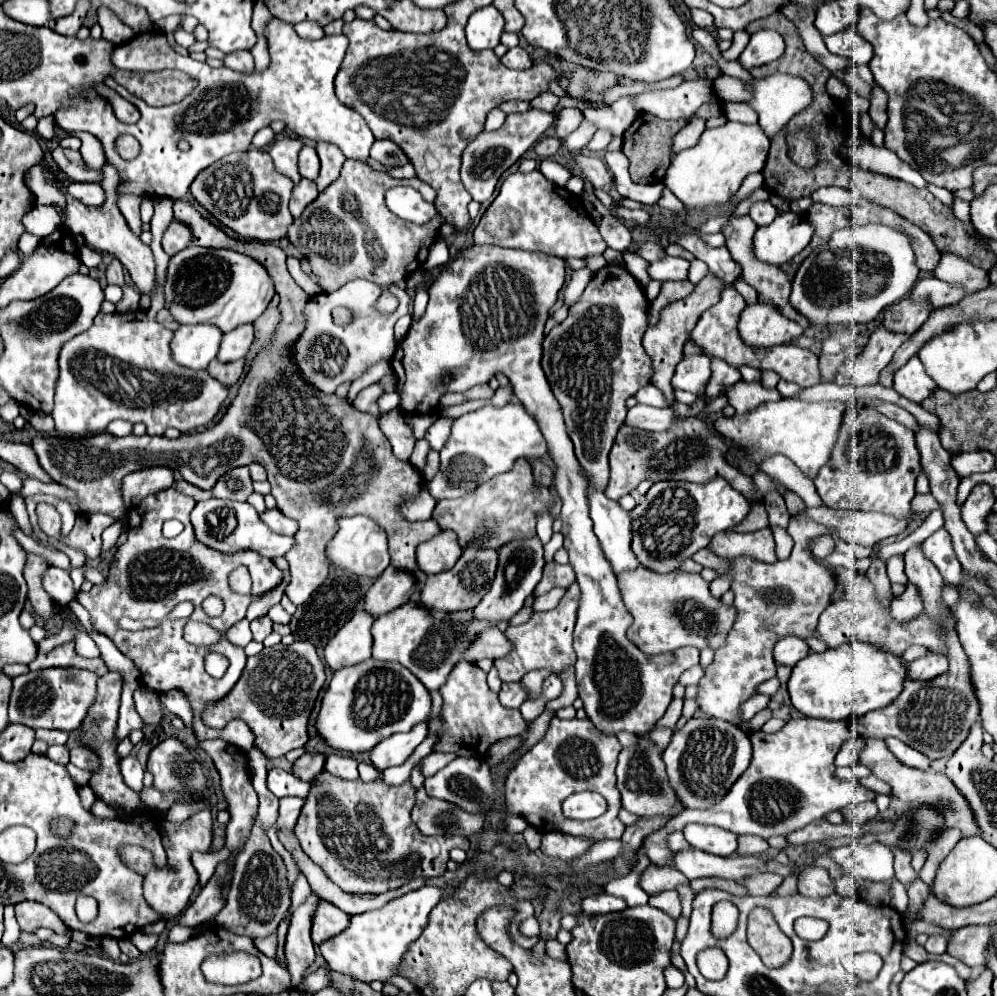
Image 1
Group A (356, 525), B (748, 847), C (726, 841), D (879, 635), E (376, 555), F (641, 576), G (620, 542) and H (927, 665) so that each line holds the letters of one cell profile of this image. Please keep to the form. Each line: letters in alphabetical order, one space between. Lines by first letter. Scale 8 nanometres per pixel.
A E
B
C
D
F
G
H

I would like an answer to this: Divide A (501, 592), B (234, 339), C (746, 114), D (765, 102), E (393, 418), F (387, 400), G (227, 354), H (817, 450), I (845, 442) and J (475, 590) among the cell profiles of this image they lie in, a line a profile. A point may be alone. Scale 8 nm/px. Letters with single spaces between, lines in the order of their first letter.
A
B G
C
D
E
F
H
I
J

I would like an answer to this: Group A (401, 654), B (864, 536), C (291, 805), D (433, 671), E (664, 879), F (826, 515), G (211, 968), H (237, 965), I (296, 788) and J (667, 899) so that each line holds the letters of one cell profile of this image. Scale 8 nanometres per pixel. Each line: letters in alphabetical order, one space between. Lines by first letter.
A D
B F
C
E
G H
I
J

